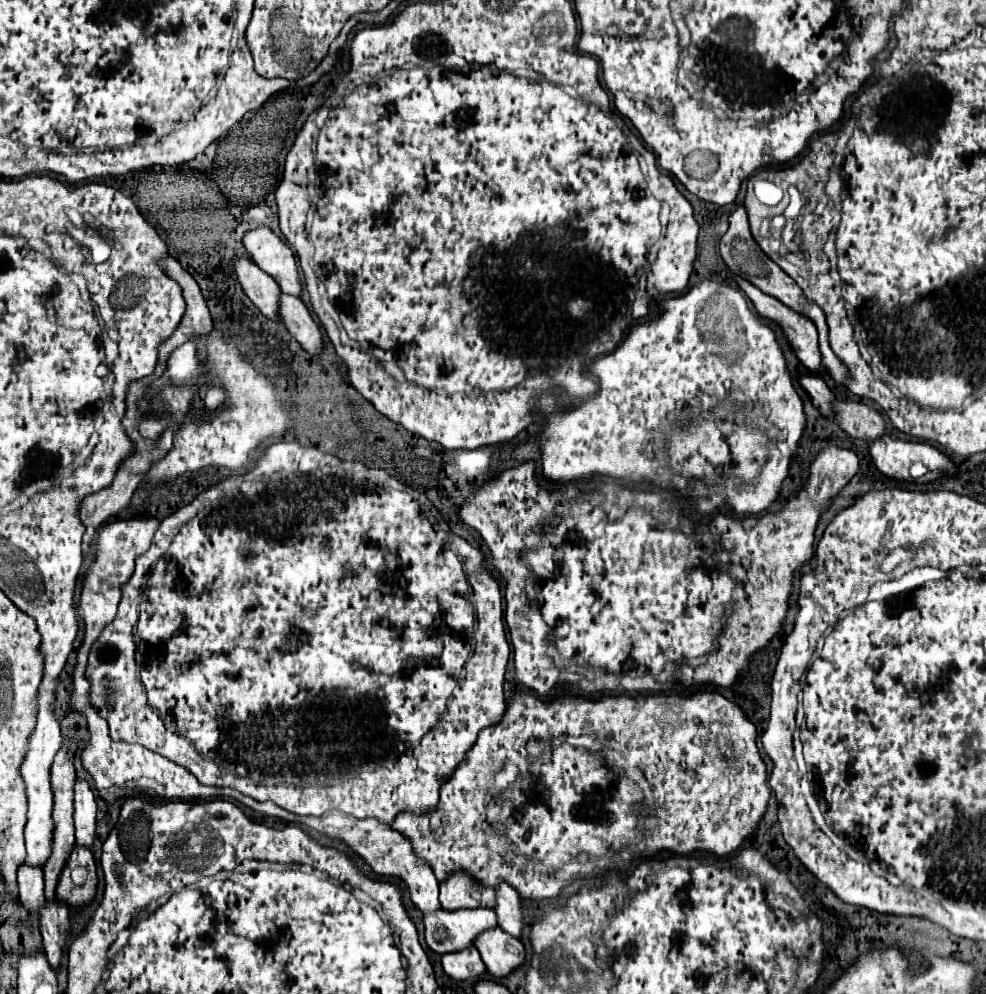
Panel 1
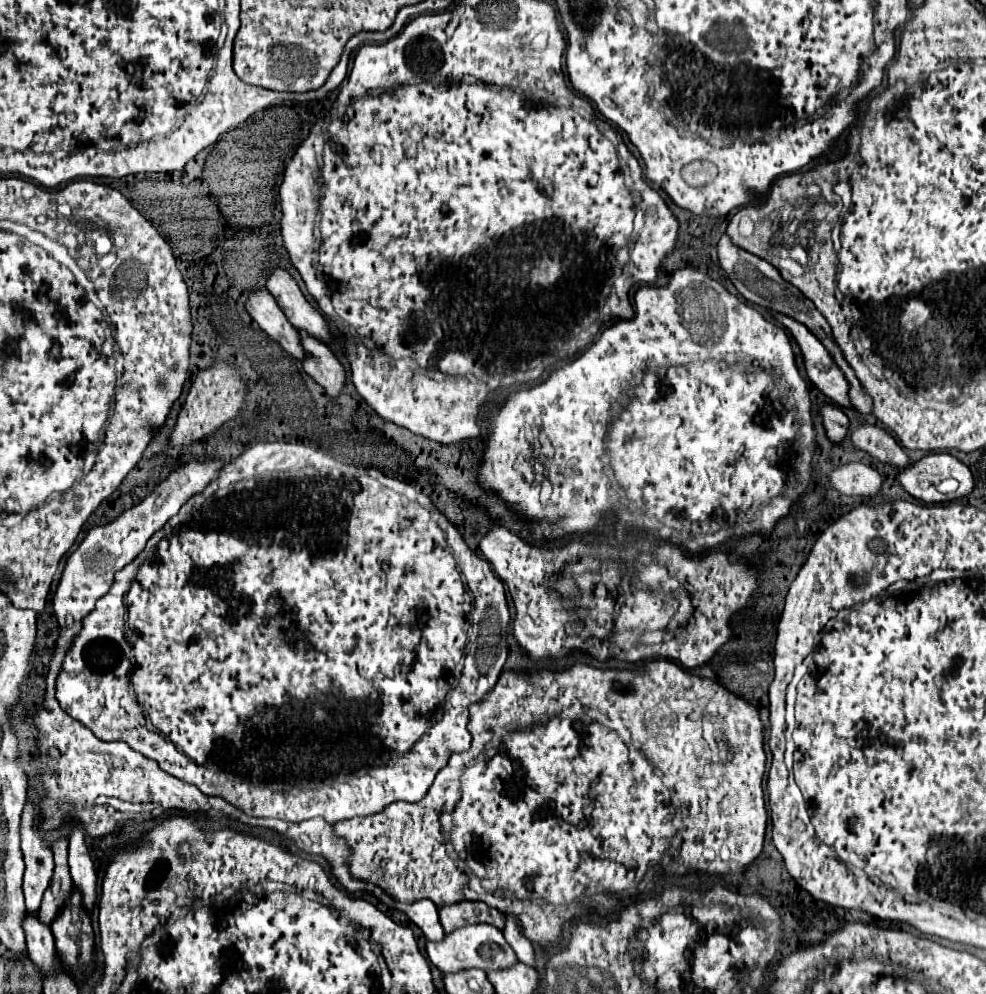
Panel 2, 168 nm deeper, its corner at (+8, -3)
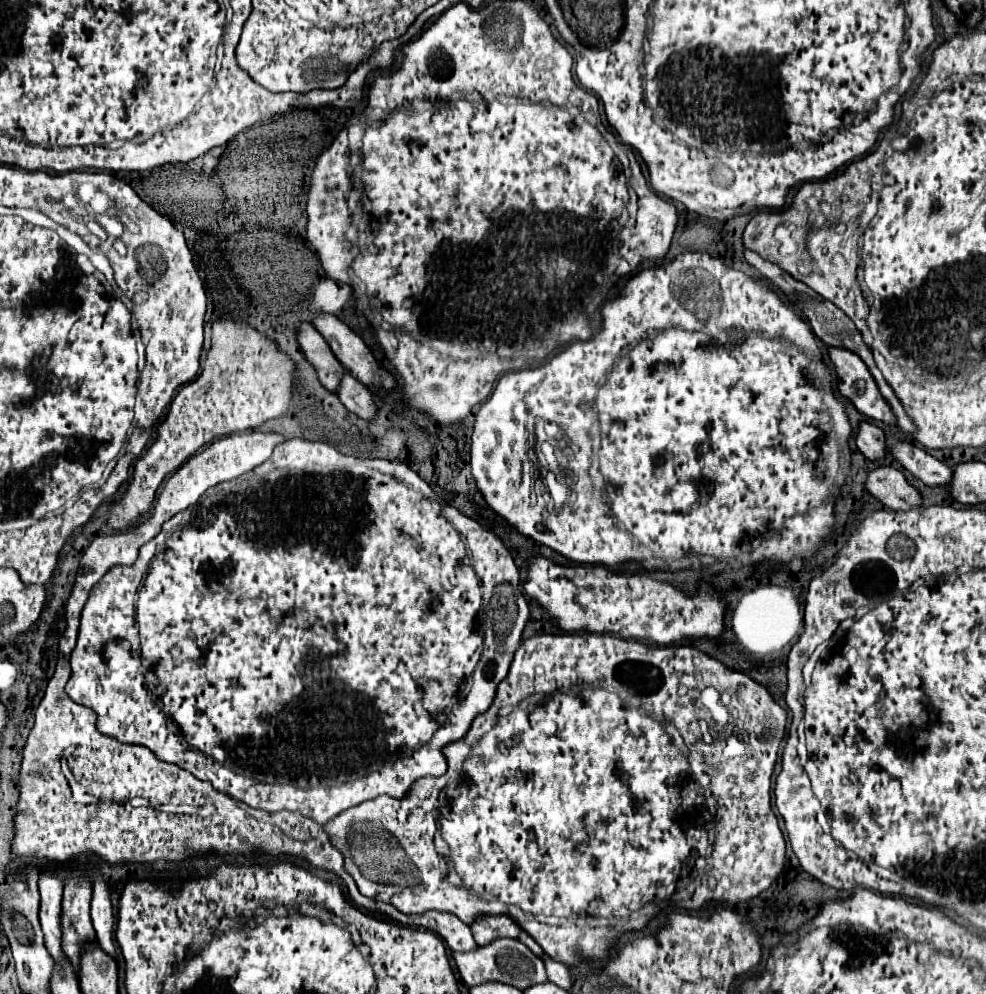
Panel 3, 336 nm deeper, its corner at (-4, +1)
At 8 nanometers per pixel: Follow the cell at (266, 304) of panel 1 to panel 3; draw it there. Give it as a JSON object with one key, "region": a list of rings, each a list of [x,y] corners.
{"region":[[[302,322],[302,326],[298,326],[298,346],[306,360],[314,366],[322,386],[326,386],[330,392],[336,392],[344,366],[336,360],[332,348],[324,342],[322,334],[312,324]]]}

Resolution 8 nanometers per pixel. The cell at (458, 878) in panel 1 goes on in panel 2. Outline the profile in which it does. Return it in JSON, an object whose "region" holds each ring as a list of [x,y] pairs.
{"region":[[[458,902],[454,906],[440,908],[438,912],[446,934],[468,924],[492,924],[498,930],[504,930],[506,924],[506,918],[500,910],[494,910],[482,902]]]}

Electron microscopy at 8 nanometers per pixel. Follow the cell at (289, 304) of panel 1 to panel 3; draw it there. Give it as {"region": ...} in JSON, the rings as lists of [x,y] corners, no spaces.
{"region":[[[350,370],[344,372],[336,394],[338,394],[340,402],[342,402],[350,412],[354,412],[356,416],[360,416],[360,418],[364,418],[364,420],[374,418],[376,406],[374,406],[374,402],[372,402],[372,394],[370,394],[370,390],[368,390],[362,382],[358,382],[358,380],[350,374]]]}

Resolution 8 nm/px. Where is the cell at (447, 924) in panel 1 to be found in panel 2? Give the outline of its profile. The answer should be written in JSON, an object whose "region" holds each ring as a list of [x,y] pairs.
{"region":[[[474,924],[474,926],[458,928],[452,934],[448,934],[444,942],[428,942],[426,952],[428,952],[430,962],[444,974],[462,972],[468,968],[478,968],[484,972],[506,970],[518,964],[518,958],[514,950],[508,946],[508,942],[504,940],[504,934],[496,926],[490,926],[490,924]]]}

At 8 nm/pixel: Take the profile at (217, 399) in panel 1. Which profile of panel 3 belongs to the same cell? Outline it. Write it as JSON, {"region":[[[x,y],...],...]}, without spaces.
{"region":[[[218,320],[212,326],[212,348],[208,350],[200,376],[186,384],[172,400],[170,412],[158,428],[156,444],[138,458],[128,492],[112,508],[110,526],[116,530],[128,528],[140,514],[148,512],[164,478],[176,472],[204,444],[230,432],[256,428],[270,418],[286,414],[292,400],[292,380],[294,362],[266,340],[264,334],[246,324]]]}

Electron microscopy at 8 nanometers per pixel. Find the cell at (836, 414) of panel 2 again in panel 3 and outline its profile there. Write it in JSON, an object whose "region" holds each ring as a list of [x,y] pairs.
{"region":[[[860,422],[858,424],[858,430],[854,432],[854,440],[856,440],[858,450],[870,460],[878,460],[886,454],[884,432],[870,422]]]}

